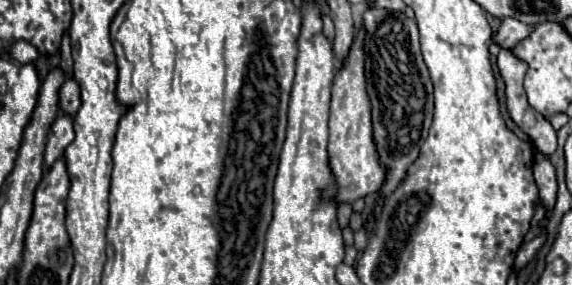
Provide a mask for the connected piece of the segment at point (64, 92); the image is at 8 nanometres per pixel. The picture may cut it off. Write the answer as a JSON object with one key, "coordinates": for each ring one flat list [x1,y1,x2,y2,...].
{"coordinates":[[73,79,65,81,59,89,59,109,69,115,69,117,75,117,77,111,81,107,81,97,79,97,79,87]]}

